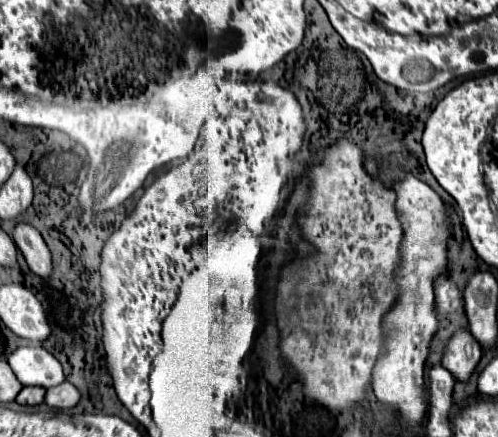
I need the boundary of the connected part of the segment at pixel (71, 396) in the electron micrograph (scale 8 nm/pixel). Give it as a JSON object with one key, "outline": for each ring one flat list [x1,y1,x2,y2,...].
{"outline":[[71,382,57,384,55,388,47,388,45,404,53,408,73,408,79,402,79,392]]}

